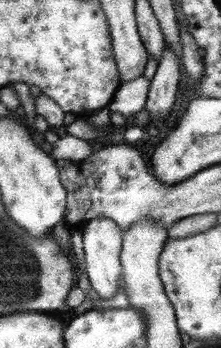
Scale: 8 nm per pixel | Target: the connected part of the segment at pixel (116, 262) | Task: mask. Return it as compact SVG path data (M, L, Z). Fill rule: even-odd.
M101 218L89 221L82 230L83 250L86 259L84 259L83 270L88 274L92 290L100 296L100 300L110 301L116 295L120 288L120 279L122 279L122 265L119 259L122 246L122 231L114 224L114 221Z

